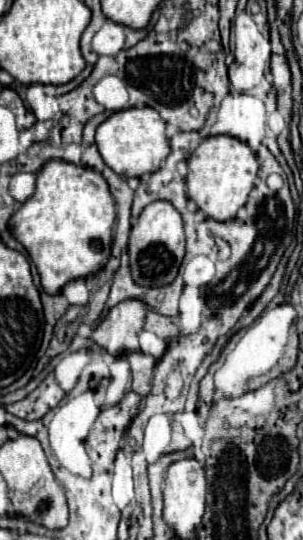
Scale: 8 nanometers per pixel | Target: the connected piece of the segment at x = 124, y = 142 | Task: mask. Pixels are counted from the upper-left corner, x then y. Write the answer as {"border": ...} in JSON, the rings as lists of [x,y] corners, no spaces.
{"border":[[[129,108],[115,112],[97,128],[97,148],[101,152],[101,158],[113,172],[125,178],[141,178],[143,174],[157,172],[161,162],[169,156],[169,140],[165,136],[165,122],[153,108]]]}

